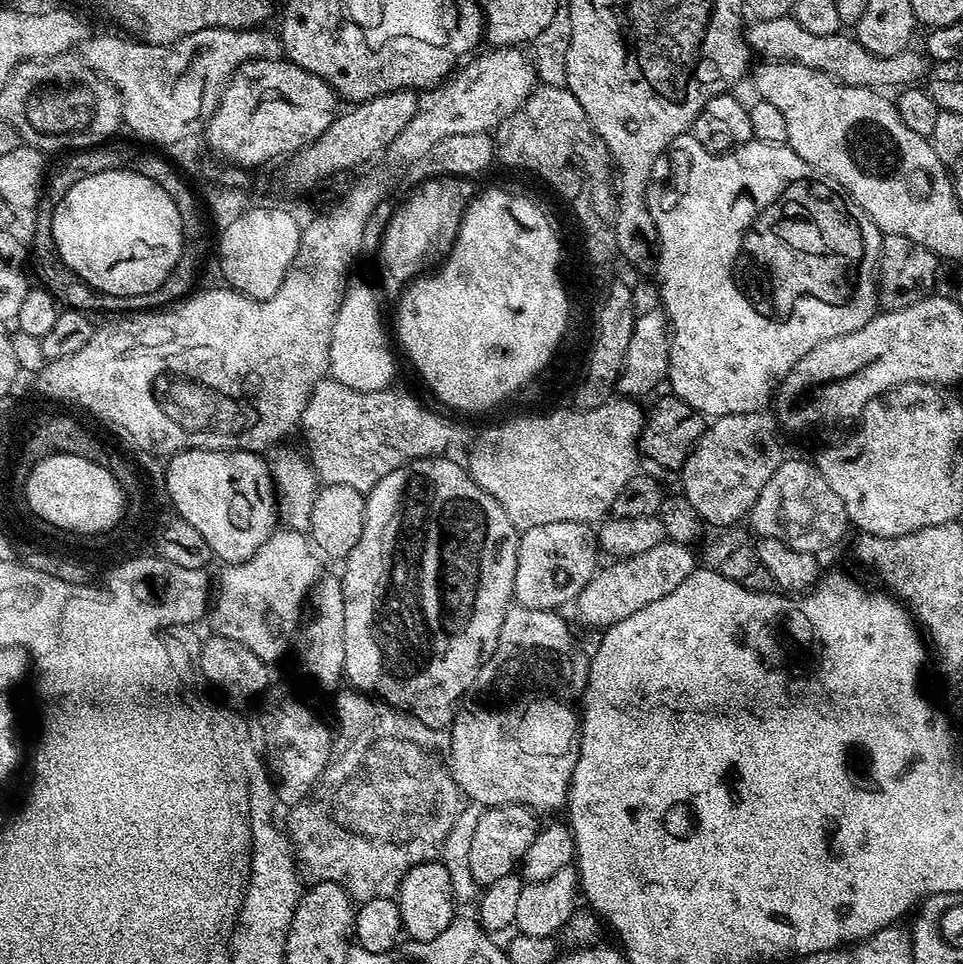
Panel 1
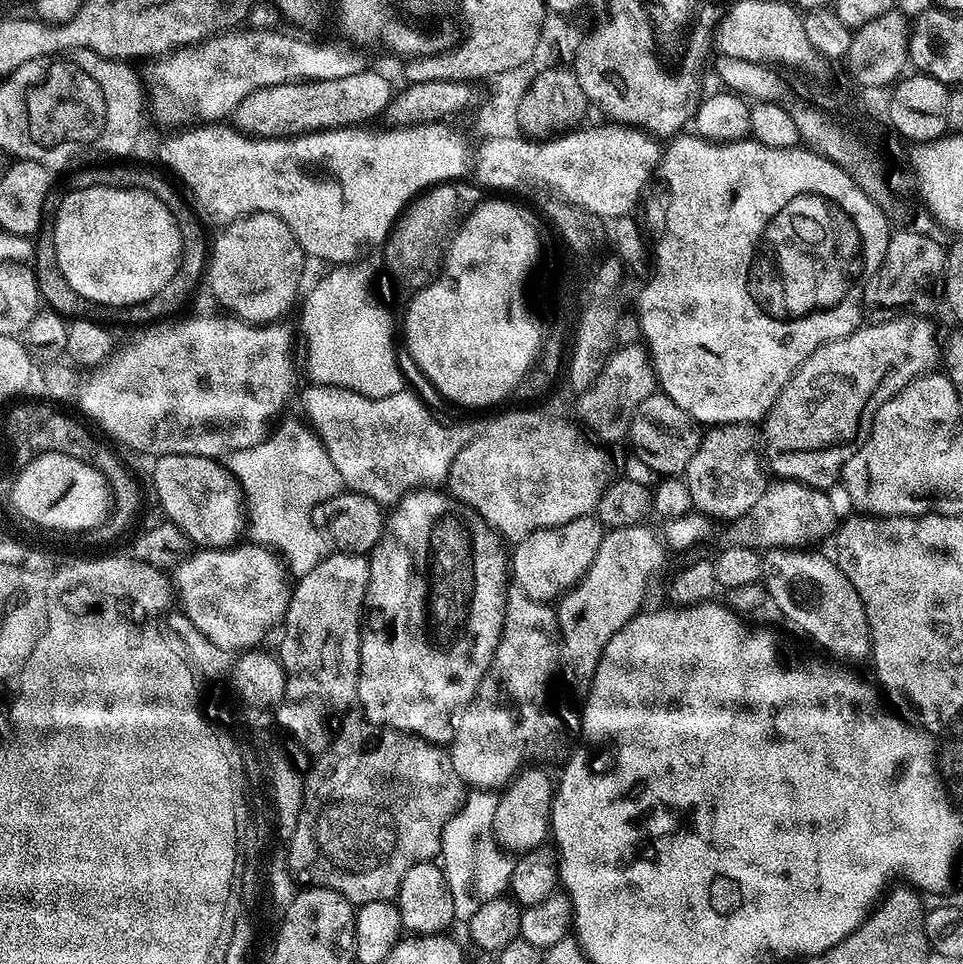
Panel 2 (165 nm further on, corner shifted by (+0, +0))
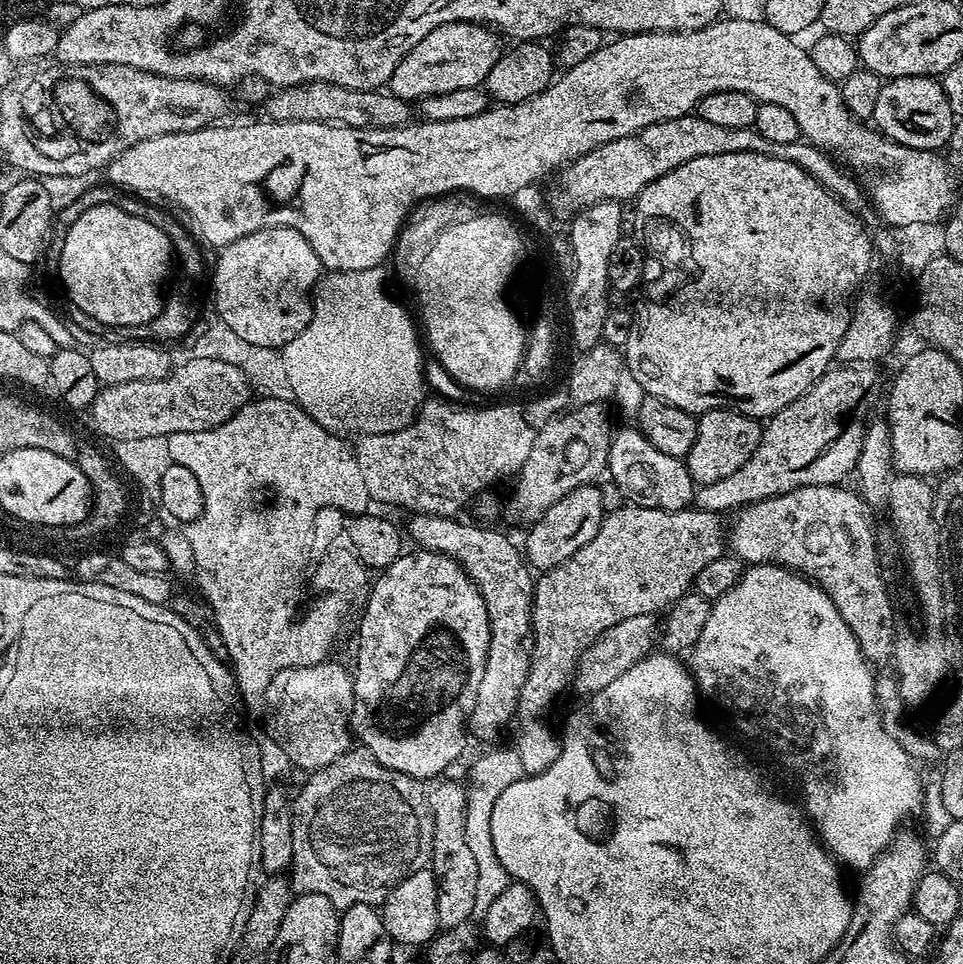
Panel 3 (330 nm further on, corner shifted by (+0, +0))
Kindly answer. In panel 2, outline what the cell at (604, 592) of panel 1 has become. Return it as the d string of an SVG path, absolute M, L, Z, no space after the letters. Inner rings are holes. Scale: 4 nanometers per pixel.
M795 480L772 482L765 487L762 498L752 508L751 519L756 519L756 532L762 537L766 546L773 549L793 549L808 546L812 540L819 538L836 518L836 508L827 491L806 487Z

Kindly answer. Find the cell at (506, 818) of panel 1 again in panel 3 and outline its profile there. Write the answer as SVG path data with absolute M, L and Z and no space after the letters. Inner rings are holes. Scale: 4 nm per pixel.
M621 506L617 512L605 515L602 526L578 554L574 554L562 566L554 566L535 581L532 590L532 657L526 682L517 694L514 725L516 741L514 747L518 758L522 758L525 773L536 776L544 772L558 758L561 737L556 737L554 729L548 725L548 715L556 704L556 699L567 689L576 675L576 663L580 656L614 622L625 618L638 618L638 614L663 613L672 603L682 598L695 585L698 570L706 562L725 555L726 528L720 525L721 517L715 512L701 512L695 507L680 510L662 510Z

